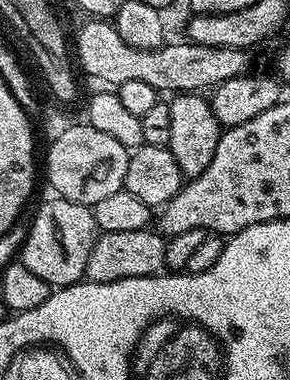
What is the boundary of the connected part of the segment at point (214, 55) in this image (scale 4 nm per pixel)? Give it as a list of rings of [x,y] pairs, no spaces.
[[[90,18],[87,24],[78,32],[78,56],[76,52],[76,64],[79,69],[83,68],[94,80],[103,80],[103,85],[117,86],[124,82],[148,82],[159,94],[181,94],[183,92],[205,93],[213,90],[219,84],[228,82],[228,78],[245,76],[251,71],[251,53],[244,48],[221,48],[220,46],[200,46],[189,42],[182,44],[170,44],[163,42],[159,48],[152,50],[140,50],[136,46],[128,46],[124,38],[114,29],[113,23],[106,18]]]

